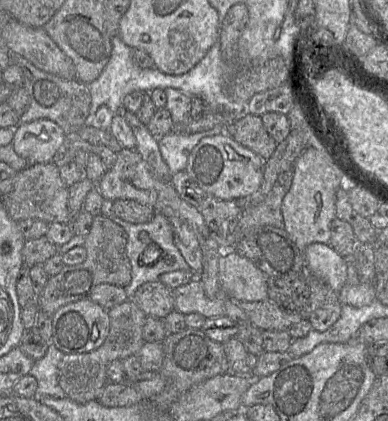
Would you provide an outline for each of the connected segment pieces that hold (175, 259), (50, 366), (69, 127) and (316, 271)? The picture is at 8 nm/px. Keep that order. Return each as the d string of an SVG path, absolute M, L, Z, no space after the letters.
M161 213L145 223L130 223L116 215L109 217L127 233L126 253L131 264L131 281L126 286L127 299L132 299L139 286L146 282L156 281L163 273L176 270L190 270L189 265L174 244L173 231L168 219Z
M50 341L45 356L35 361L29 375L37 380L37 394L64 398L65 393L58 383L58 365L65 354Z
M10 53L10 64L14 64L19 68L23 78L23 87L29 96L28 108L20 116L19 124L38 119L49 119L59 125L65 135L79 132L85 126L85 120L89 115L91 105L88 84L77 79L66 80L57 75L42 71L16 53Z
M315 242L304 250L306 272L339 292L346 284L348 259L339 255L330 244Z

